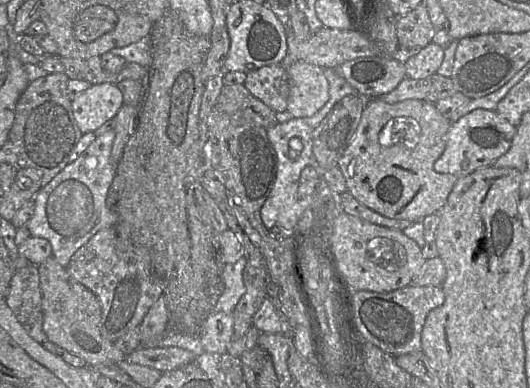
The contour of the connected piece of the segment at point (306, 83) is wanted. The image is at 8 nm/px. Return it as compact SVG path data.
M295 61L286 70L289 76L287 111L296 118L313 116L329 99L329 82L324 69Z

